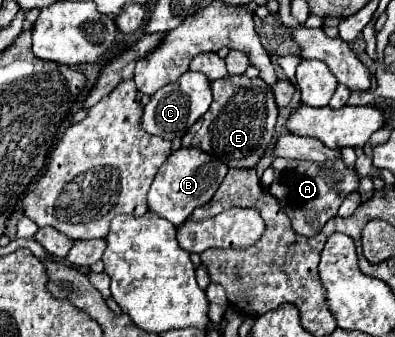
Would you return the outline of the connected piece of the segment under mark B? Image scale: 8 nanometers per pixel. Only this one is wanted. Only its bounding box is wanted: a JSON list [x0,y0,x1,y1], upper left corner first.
[148,147,228,227]

